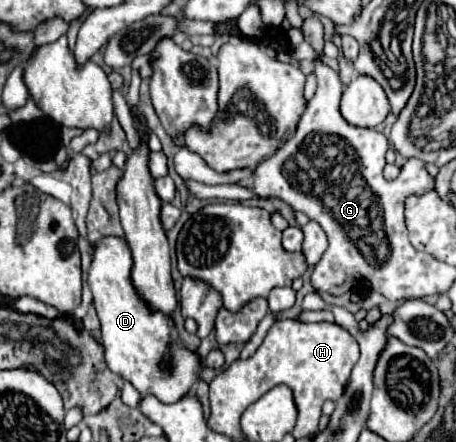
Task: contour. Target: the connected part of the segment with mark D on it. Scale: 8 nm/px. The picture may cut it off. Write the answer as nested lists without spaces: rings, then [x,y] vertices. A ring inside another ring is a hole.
[[[103,236],[101,240],[97,240],[93,244],[93,256],[91,256],[91,264],[87,270],[87,284],[91,288],[93,306],[97,310],[99,322],[101,322],[101,340],[103,340],[103,348],[105,348],[105,362],[115,374],[129,380],[143,396],[153,394],[161,402],[167,402],[167,404],[177,402],[181,396],[185,396],[191,390],[191,386],[195,382],[195,372],[201,372],[201,362],[199,362],[197,354],[189,352],[185,346],[181,346],[175,340],[173,322],[169,318],[165,318],[165,314],[145,310],[145,302],[141,302],[141,298],[137,298],[137,292],[133,290],[133,282],[129,282],[131,266],[133,266],[131,250],[125,244],[125,240],[121,240],[119,236]],[[167,344],[169,344],[169,352],[171,352],[169,368],[165,368],[161,364],[163,356],[167,352]]]

